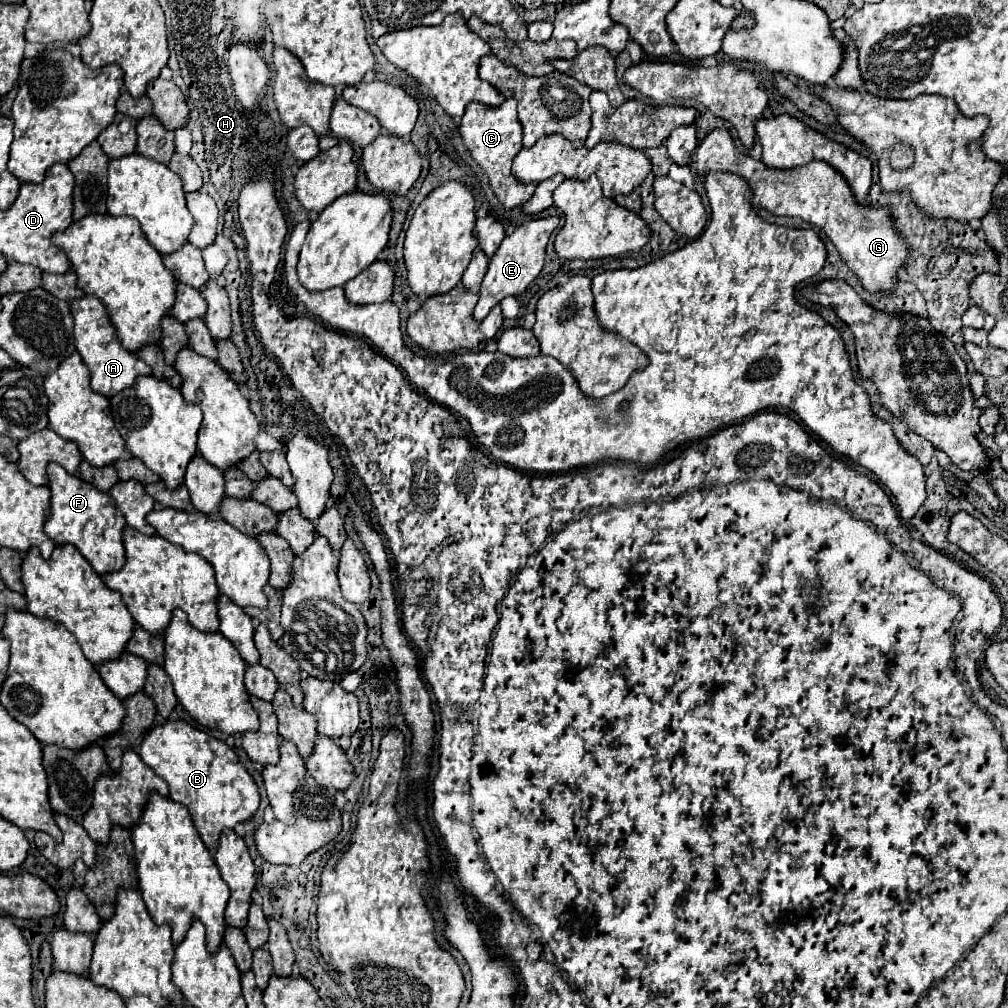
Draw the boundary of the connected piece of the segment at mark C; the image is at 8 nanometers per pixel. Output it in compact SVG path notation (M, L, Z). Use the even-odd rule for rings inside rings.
M506 99L498 107L486 107L486 105L476 103L476 101L468 103L466 113L462 117L462 123L460 123L460 135L462 135L464 143L466 143L466 147L470 149L472 157L480 163L480 167L488 175L492 191L498 195L498 199L504 203L506 209L518 207L518 205L526 203L534 195L536 183L524 185L514 175L510 179L512 159L522 149L522 125L520 125L518 115L516 115L516 101L514 99Z

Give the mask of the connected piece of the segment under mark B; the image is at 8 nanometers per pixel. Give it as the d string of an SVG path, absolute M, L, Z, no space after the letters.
M166 721L152 727L142 739L140 757L168 783L170 799L188 807L204 845L212 853L216 851L224 829L234 829L238 823L248 821L258 811L258 787L238 761L236 753L224 741L214 739L186 721Z

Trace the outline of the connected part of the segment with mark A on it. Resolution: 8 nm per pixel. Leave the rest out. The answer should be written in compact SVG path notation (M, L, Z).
M86 295L84 299L74 299L72 305L72 315L74 315L74 341L76 349L82 355L84 363L88 365L92 373L92 389L104 397L114 397L126 387L132 387L138 377L142 375L152 375L152 369L140 361L136 355L126 351L120 345L120 339L114 331L114 325L108 317L106 307L102 301L98 301L94 295Z

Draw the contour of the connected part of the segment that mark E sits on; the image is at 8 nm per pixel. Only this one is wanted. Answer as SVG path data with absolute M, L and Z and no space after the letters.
M544 217L544 219L530 219L526 223L522 223L520 227L514 229L514 233L510 233L508 237L504 237L502 245L498 247L498 251L494 253L494 257L490 259L488 271L484 275L484 281L480 283L480 299L478 305L474 309L474 317L478 321L482 321L488 311L498 305L504 297L508 295L518 295L522 293L542 271L544 267L544 253L546 253L546 243L550 239L550 235L554 233L554 229L558 227L558 217Z

